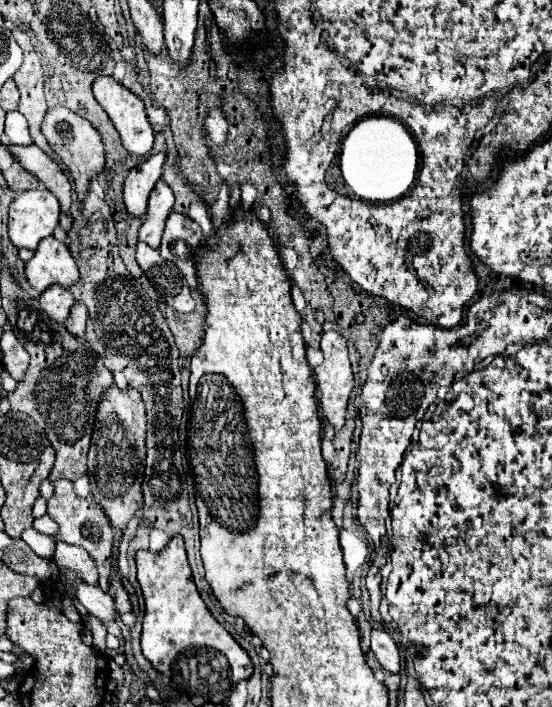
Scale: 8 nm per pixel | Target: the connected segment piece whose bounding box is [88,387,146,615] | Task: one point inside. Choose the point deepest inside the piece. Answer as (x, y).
(116, 458)

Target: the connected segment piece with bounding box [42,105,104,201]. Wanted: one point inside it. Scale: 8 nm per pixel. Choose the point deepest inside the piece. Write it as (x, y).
(78, 144)

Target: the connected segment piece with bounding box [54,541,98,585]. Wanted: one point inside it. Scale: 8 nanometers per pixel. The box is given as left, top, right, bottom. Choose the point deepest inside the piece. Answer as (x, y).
(71, 557)

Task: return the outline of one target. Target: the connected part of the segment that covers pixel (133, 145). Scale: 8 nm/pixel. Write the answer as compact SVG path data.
M98 77L94 81L94 97L96 101L102 105L102 109L108 113L110 121L114 123L116 131L120 133L122 145L128 153L132 155L146 155L152 149L154 143L154 131L148 123L146 111L144 111L144 103L140 97L136 97L134 93L130 93L122 83L118 83L114 77Z

